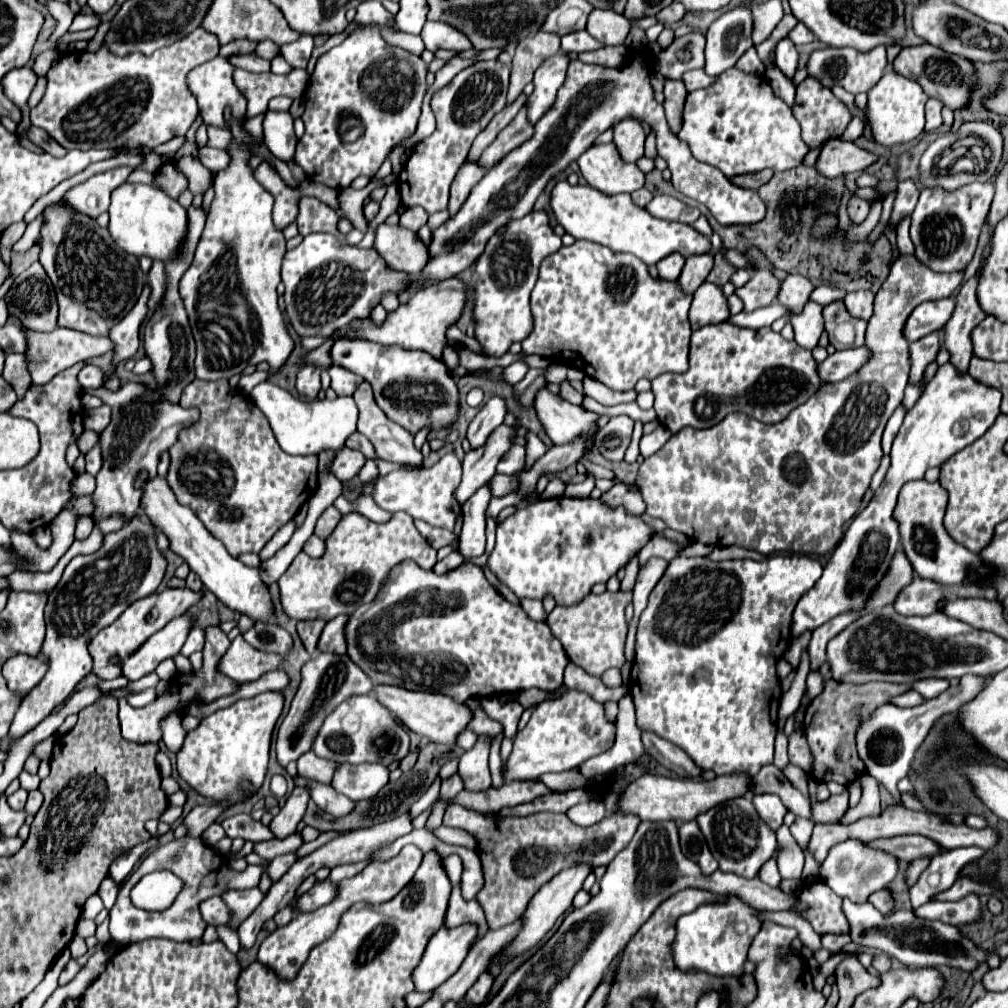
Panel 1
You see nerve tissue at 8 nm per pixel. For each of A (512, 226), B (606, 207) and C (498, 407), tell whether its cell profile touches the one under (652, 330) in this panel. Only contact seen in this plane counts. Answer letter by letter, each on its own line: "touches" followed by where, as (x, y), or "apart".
A: touches (532, 290)
B: touches (614, 251)
C: apart

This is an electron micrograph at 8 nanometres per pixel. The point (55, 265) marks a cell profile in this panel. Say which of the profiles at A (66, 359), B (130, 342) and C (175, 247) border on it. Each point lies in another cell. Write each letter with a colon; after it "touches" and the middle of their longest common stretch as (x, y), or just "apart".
A: touches (68, 328)
B: touches (118, 322)
C: touches (121, 247)

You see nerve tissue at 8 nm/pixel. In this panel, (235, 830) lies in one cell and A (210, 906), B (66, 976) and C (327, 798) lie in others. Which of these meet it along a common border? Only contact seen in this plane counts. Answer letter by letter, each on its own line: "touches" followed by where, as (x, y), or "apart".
A: apart
B: apart
C: apart

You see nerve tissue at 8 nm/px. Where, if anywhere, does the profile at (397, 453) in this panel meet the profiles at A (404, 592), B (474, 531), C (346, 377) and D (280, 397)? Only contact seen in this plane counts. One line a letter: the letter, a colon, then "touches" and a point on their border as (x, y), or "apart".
A: apart
B: apart
C: touches (356, 388)
D: touches (357, 411)

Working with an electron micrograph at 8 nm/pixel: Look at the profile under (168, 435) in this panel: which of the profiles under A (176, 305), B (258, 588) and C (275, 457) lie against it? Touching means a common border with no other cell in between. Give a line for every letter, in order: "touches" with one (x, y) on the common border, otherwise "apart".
A: touches (168, 398)
B: touches (141, 487)
C: touches (192, 424)

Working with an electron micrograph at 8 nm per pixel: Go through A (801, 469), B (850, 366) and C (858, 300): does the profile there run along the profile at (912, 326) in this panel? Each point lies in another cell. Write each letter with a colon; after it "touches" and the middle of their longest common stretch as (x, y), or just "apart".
A: touches (914, 308)
B: apart
C: apart

